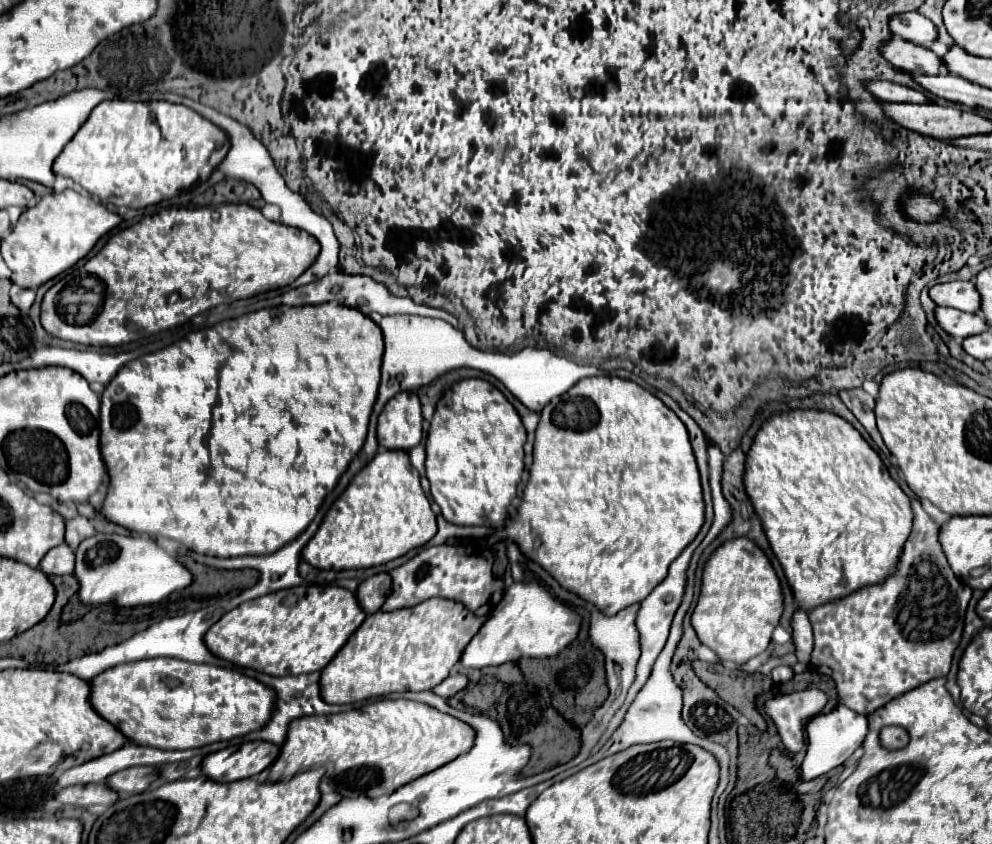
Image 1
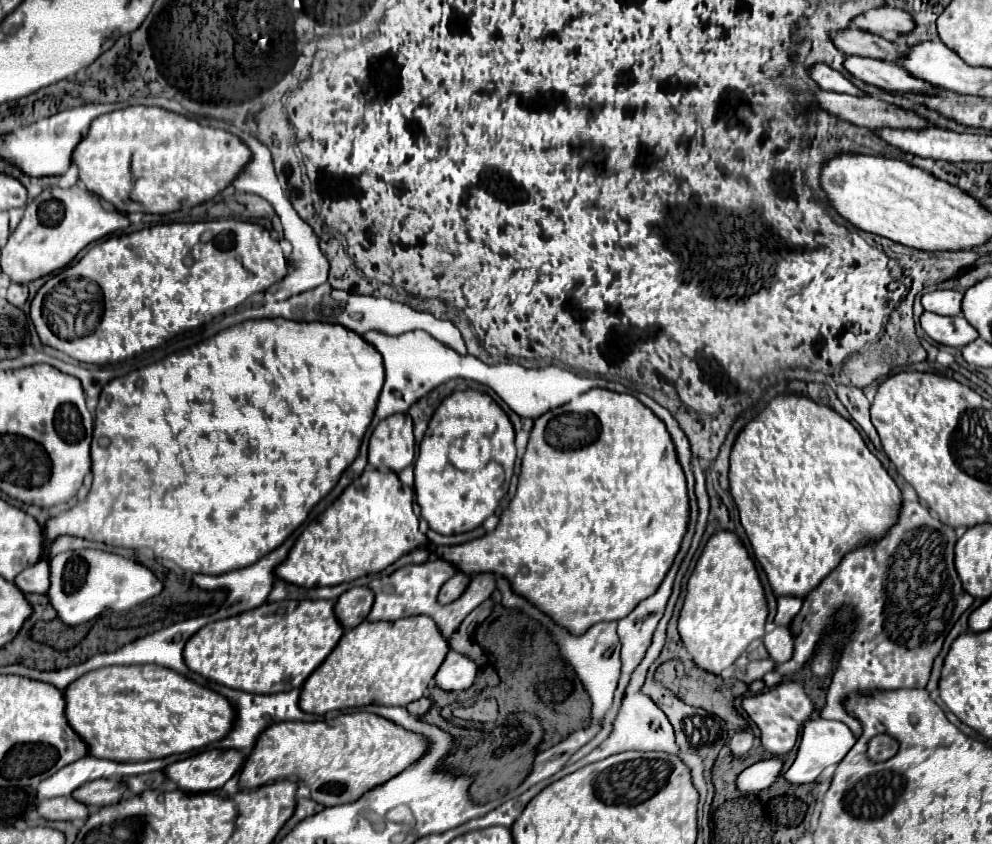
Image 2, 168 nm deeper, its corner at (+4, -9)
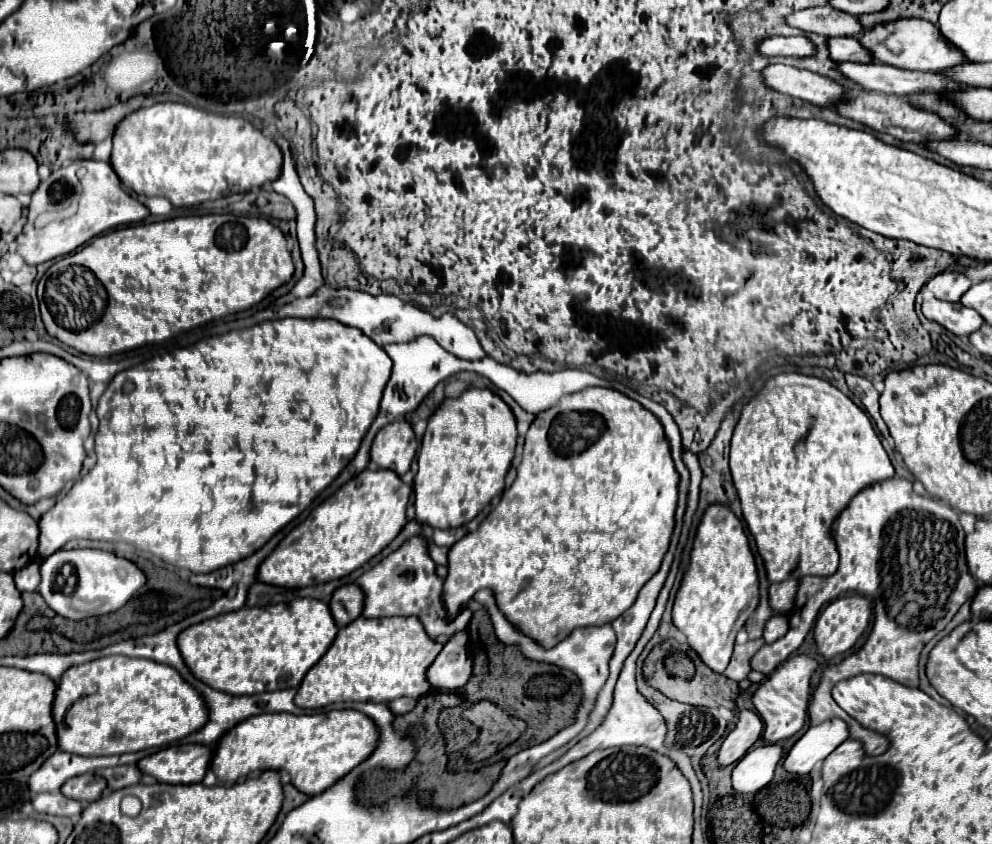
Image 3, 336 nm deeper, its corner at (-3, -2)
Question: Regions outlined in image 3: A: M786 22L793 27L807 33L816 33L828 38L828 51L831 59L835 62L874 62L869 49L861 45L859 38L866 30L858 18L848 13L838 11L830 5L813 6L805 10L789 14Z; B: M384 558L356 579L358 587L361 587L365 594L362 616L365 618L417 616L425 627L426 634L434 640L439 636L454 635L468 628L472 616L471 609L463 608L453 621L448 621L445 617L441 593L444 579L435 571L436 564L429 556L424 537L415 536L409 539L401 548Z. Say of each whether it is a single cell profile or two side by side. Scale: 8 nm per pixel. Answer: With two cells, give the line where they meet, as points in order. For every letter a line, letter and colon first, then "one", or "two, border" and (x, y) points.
A: two, border (828, 38), (852, 36), (858, 39)
B: one

